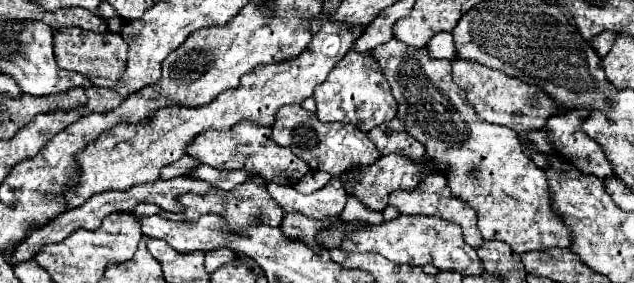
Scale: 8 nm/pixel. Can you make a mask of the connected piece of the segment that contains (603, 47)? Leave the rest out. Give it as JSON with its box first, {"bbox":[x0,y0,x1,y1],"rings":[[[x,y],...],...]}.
{"bbox":[591,31,615,57],"rings":[[[603,31],[603,33],[599,33],[599,35],[595,35],[593,37],[593,41],[591,41],[591,45],[593,45],[593,49],[603,57],[603,55],[607,55],[609,51],[611,51],[611,47],[613,47],[613,43],[615,43],[615,33],[613,31]]]}

